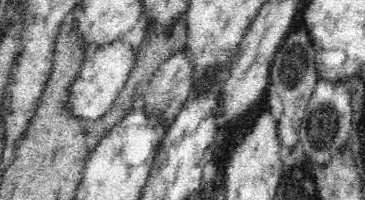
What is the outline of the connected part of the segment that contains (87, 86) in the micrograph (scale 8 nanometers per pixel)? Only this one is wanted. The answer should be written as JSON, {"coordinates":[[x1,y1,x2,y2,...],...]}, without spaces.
{"coordinates":[[116,39,111,43,93,48,91,53,84,58,75,81,71,83,68,104,70,106,67,107,73,116,81,118,85,124,97,121,111,111,115,99,125,87,136,60,136,53,127,40]]}

